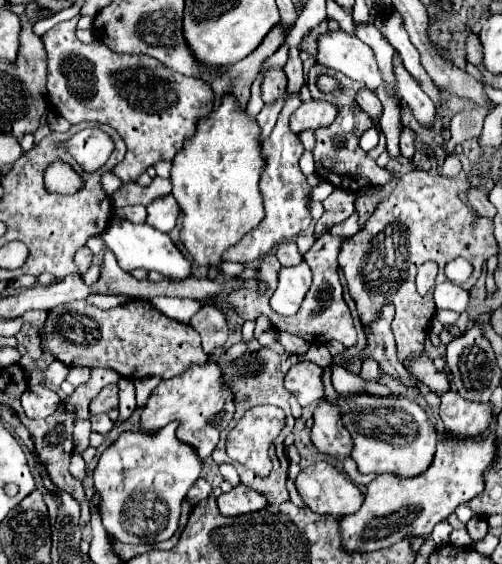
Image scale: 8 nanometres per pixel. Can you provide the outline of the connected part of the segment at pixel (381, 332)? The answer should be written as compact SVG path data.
M386 305L382 309L384 313L380 315L378 321L374 321L374 325L366 331L366 355L376 359L382 369L392 375L394 379L410 379L406 375L406 369L398 363L396 359L396 345L394 345L394 335L392 335L392 319L394 319L394 309L392 305Z

